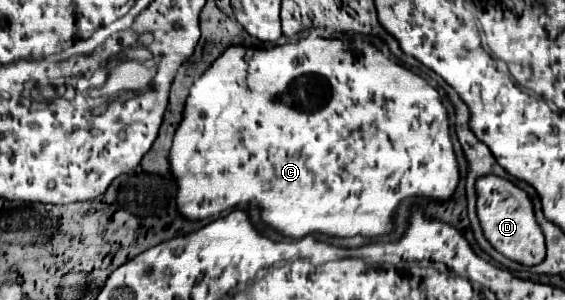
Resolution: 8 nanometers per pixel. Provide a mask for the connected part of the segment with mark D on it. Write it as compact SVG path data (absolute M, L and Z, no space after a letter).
M486 174L476 180L476 210L480 218L480 226L484 230L486 240L506 258L524 264L524 266L536 266L544 262L546 258L546 246L544 246L544 234L534 218L534 208L524 190L514 186L510 180Z

